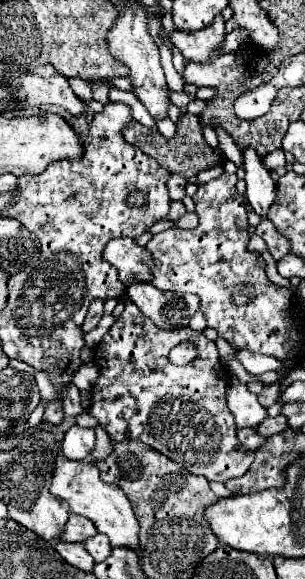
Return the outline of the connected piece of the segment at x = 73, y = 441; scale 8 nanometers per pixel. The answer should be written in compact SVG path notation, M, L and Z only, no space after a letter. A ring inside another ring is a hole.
M71 426L63 438L63 454L69 460L85 460L95 448L93 428Z

